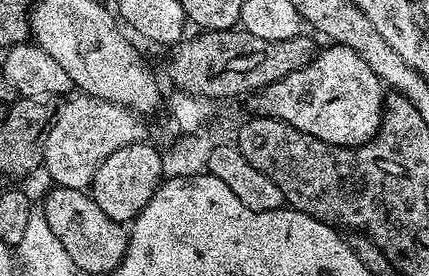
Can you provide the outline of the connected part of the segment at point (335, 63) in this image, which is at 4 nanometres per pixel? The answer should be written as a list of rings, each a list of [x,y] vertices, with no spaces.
[[[330,43],[327,46],[327,49],[319,48],[313,59],[300,67],[300,71],[292,71],[292,75],[257,90],[252,97],[253,112],[263,117],[280,119],[308,135],[316,135],[316,139],[328,145],[362,145],[374,138],[382,122],[383,82],[379,81],[372,67],[368,67],[368,63],[364,63],[364,59],[360,59],[360,55],[347,45]]]

